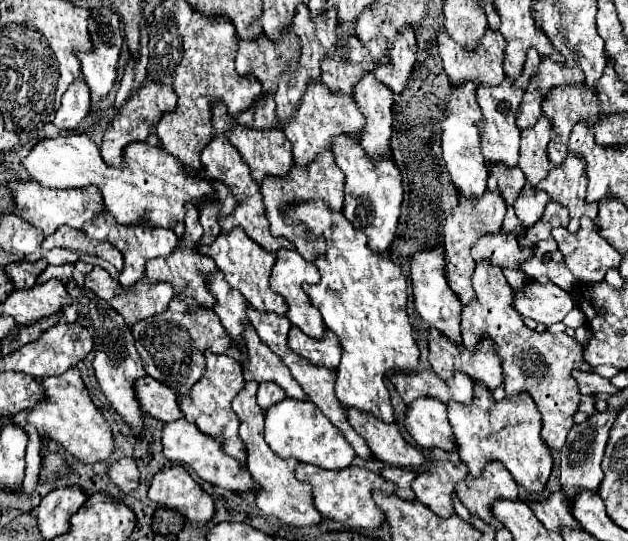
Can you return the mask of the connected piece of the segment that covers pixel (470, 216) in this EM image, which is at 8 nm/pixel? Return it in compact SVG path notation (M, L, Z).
M485 191L479 195L479 199L465 199L459 195L459 203L455 209L451 209L449 217L443 221L443 245L445 245L445 271L449 287L457 293L463 305L467 305L473 299L473 287L471 287L471 275L475 269L475 261L471 259L471 245L479 235L495 233L501 229L505 217L505 203L503 197L499 197L497 191Z

